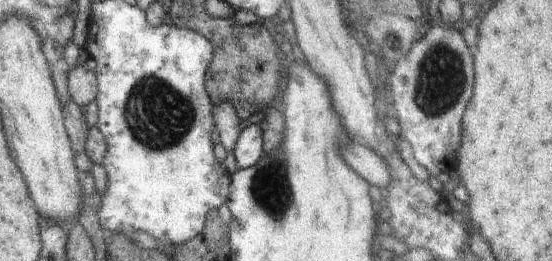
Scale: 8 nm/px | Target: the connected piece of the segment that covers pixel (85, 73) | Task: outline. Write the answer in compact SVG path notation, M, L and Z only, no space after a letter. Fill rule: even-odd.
M86 64L74 65L68 72L68 95L81 108L85 108L98 96L95 71Z

